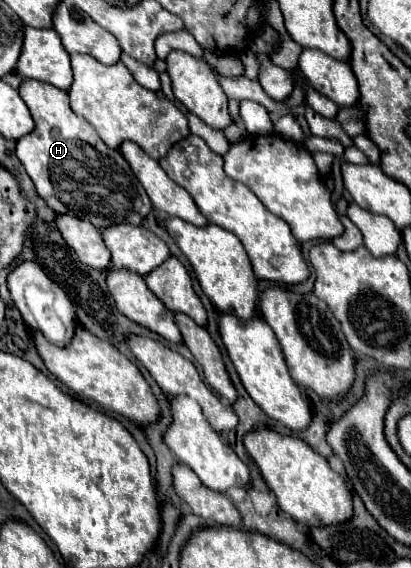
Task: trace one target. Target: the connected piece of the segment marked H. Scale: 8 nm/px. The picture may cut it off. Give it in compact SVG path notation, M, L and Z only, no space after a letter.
M25 79L19 87L19 95L33 115L35 129L17 141L17 157L47 205L57 215L75 215L99 229L117 223L141 225L153 209L147 193L133 175L125 175L129 171L117 171L117 175L111 177L111 171L101 167L101 157L113 157L113 169L131 169L121 151L107 147L93 125L73 113L67 91Z

